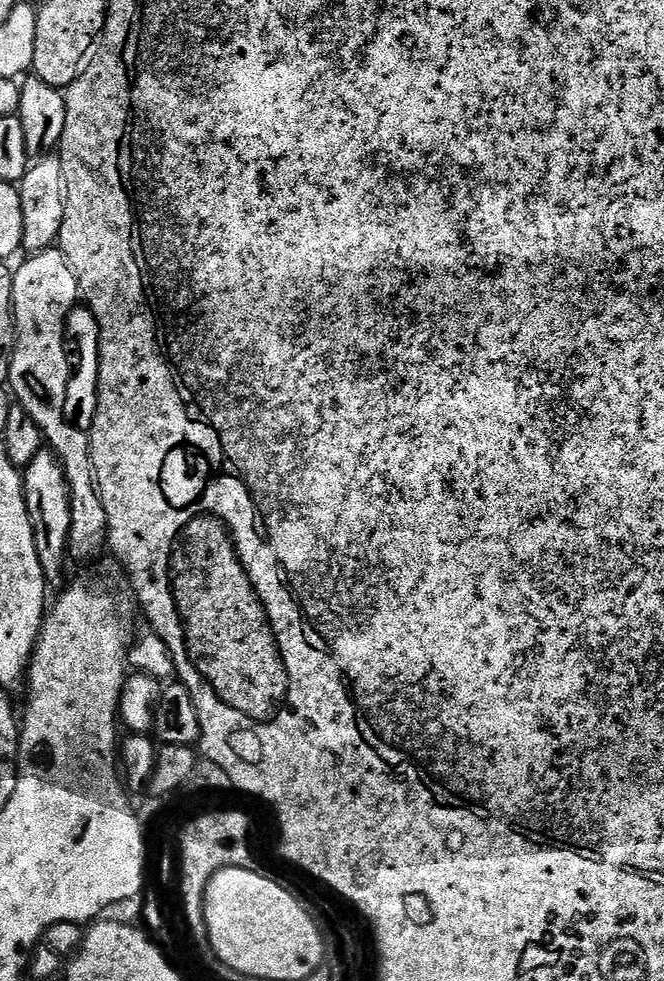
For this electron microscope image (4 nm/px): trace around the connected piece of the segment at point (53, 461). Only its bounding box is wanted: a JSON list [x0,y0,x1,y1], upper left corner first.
[23,450,72,585]

